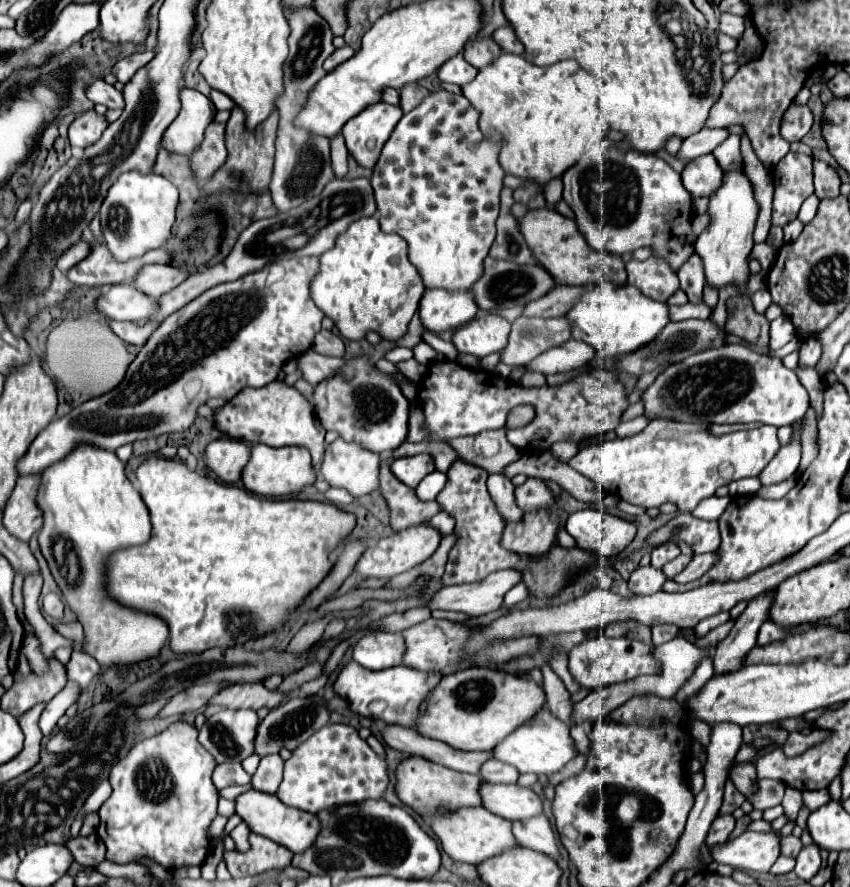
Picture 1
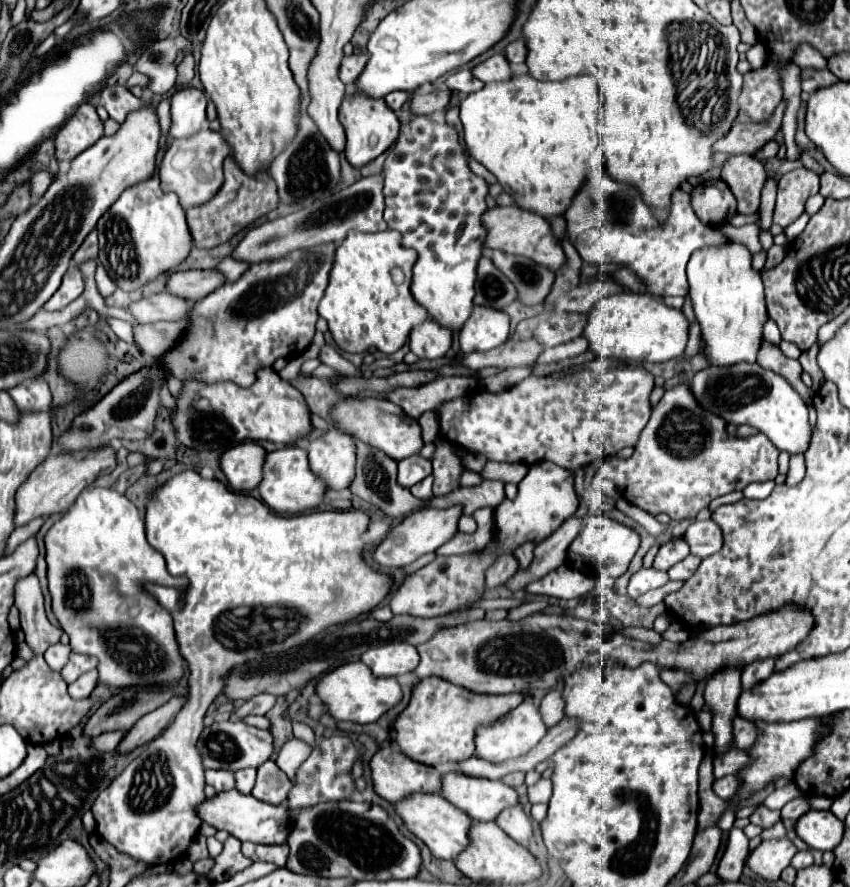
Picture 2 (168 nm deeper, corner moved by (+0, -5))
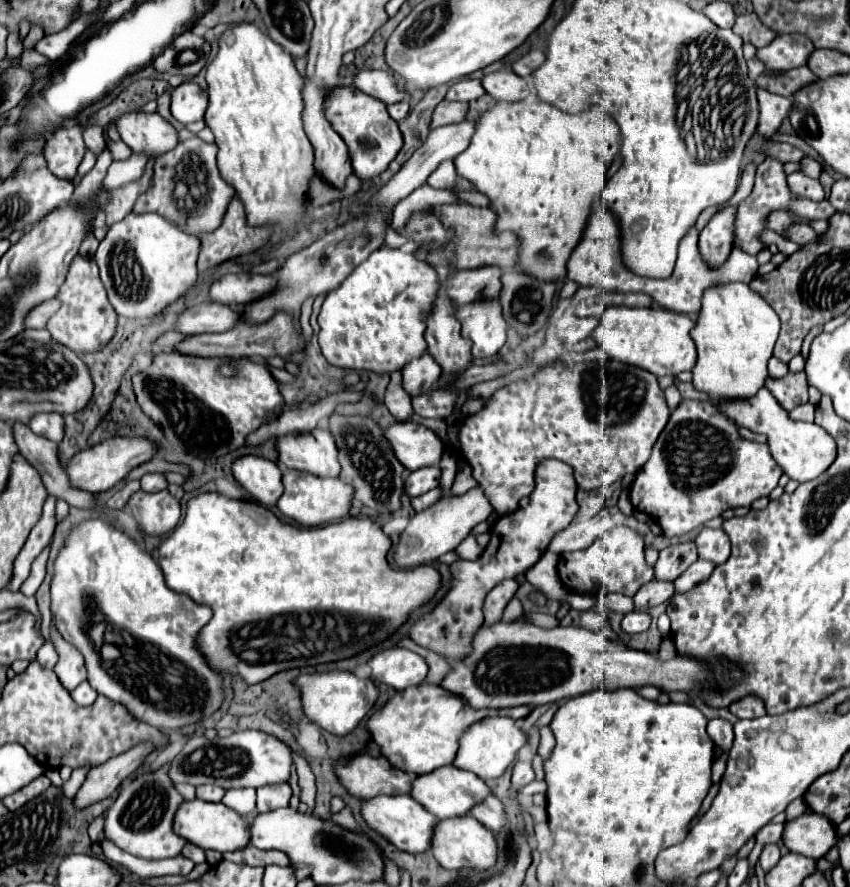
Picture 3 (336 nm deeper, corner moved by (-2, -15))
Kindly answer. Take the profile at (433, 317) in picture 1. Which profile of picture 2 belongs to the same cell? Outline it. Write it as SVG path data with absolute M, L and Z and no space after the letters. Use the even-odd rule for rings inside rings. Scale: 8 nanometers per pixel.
M427 319L423 325L417 325L409 337L409 349L419 359L439 359L451 347L451 331Z

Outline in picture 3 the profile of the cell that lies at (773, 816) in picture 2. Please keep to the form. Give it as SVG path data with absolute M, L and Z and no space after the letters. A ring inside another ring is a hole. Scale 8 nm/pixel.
M767 843L761 851L761 857L759 857L759 865L763 867L763 871L769 871L777 861L779 861L781 853L779 853L779 845L777 843Z

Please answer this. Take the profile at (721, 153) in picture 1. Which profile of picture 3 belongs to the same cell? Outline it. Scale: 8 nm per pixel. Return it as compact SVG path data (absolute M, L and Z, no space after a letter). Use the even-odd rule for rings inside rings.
M771 211L767 217L765 217L765 227L777 231L779 235L783 233L783 229L791 225L791 219L787 215L787 211Z

